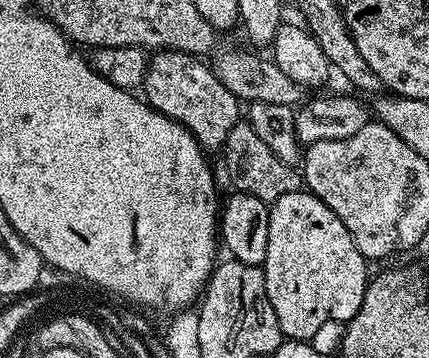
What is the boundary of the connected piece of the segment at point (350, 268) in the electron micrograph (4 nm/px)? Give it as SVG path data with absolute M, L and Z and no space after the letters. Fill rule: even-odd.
M307 189L278 197L270 204L268 216L270 241L262 266L281 336L288 341L312 341L327 323L347 324L362 305L370 270L346 225Z

